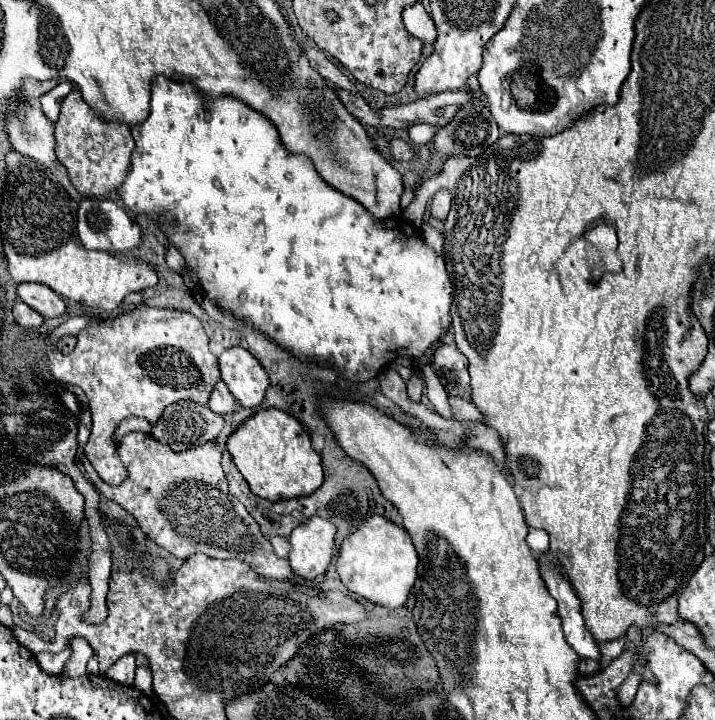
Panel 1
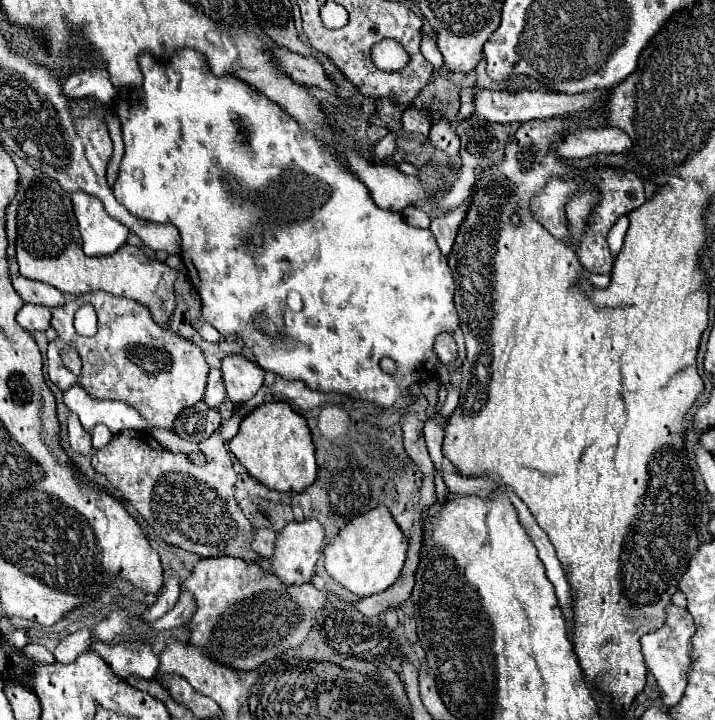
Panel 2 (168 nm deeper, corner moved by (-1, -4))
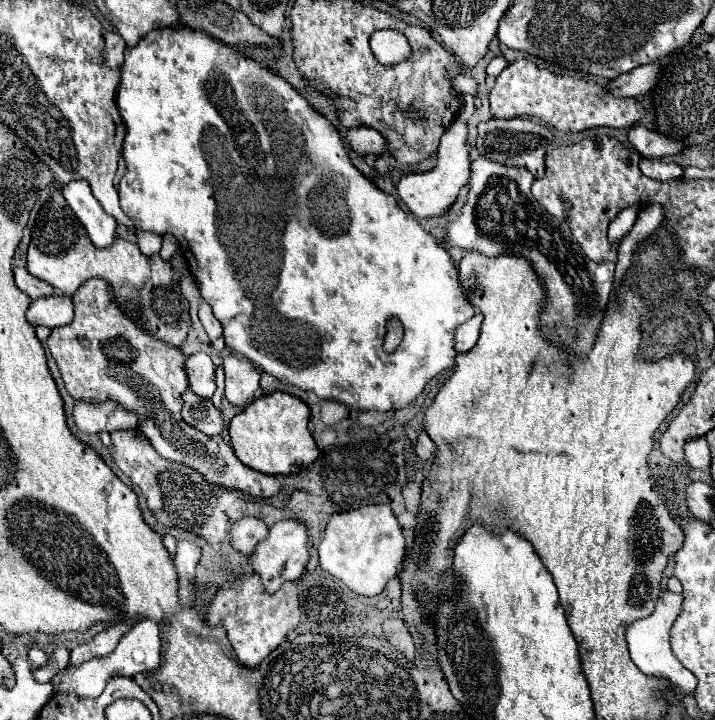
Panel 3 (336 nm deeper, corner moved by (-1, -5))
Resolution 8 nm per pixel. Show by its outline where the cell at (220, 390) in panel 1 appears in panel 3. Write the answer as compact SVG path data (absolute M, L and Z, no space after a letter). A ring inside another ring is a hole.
M195 352L187 358L189 390L201 398L211 398L215 392L215 366L205 352Z

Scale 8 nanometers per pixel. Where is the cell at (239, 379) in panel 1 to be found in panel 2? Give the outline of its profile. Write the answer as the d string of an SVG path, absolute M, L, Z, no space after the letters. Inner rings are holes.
M231 353L223 357L221 365L223 365L221 371L227 387L227 397L235 405L249 401L261 389L265 371L257 363L249 361L243 353Z

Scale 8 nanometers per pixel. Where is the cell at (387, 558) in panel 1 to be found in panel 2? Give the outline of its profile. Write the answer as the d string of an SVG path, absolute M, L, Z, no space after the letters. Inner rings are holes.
M375 507L351 519L339 535L325 547L325 569L345 589L359 597L387 591L399 577L407 557L407 539L393 521L387 507Z

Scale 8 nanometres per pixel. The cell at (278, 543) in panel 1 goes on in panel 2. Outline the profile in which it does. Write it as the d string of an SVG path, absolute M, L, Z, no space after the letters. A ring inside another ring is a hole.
M257 529L257 531L255 531L253 549L255 549L259 555L271 559L275 541L277 541L277 533L275 533L275 531L271 531L271 529Z

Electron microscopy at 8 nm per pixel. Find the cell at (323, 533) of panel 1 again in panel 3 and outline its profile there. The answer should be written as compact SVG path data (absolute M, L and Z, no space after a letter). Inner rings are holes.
M281 520L269 528L269 536L259 542L255 552L249 556L249 564L259 574L263 588L275 592L283 582L297 580L305 572L307 558L307 528L299 520Z

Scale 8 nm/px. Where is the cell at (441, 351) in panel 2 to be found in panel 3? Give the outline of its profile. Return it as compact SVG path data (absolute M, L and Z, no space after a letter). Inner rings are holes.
M475 314L471 320L467 320L465 324L461 324L457 328L457 332L455 332L455 350L457 352L467 352L475 346L479 332L481 332L481 322L483 322L483 316Z

